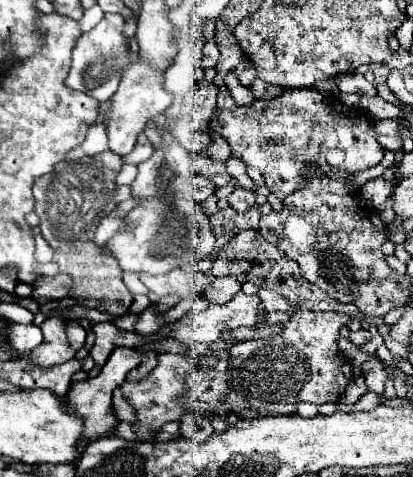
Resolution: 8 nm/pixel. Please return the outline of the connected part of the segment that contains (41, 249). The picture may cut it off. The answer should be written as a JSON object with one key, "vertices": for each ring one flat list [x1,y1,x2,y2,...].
{"vertices":[[41,234,35,238,35,244,37,244,37,248,35,248,35,258,37,258,37,262,51,262,53,250,49,248,49,244,43,240]]}

